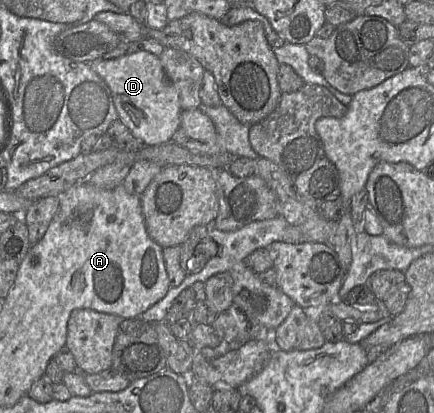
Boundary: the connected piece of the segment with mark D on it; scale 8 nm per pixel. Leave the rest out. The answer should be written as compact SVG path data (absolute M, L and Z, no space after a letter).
M139 51L115 59L97 58L86 63L108 85L118 119L137 140L147 146L172 141L180 125L182 108L177 90L166 75L159 57Z

